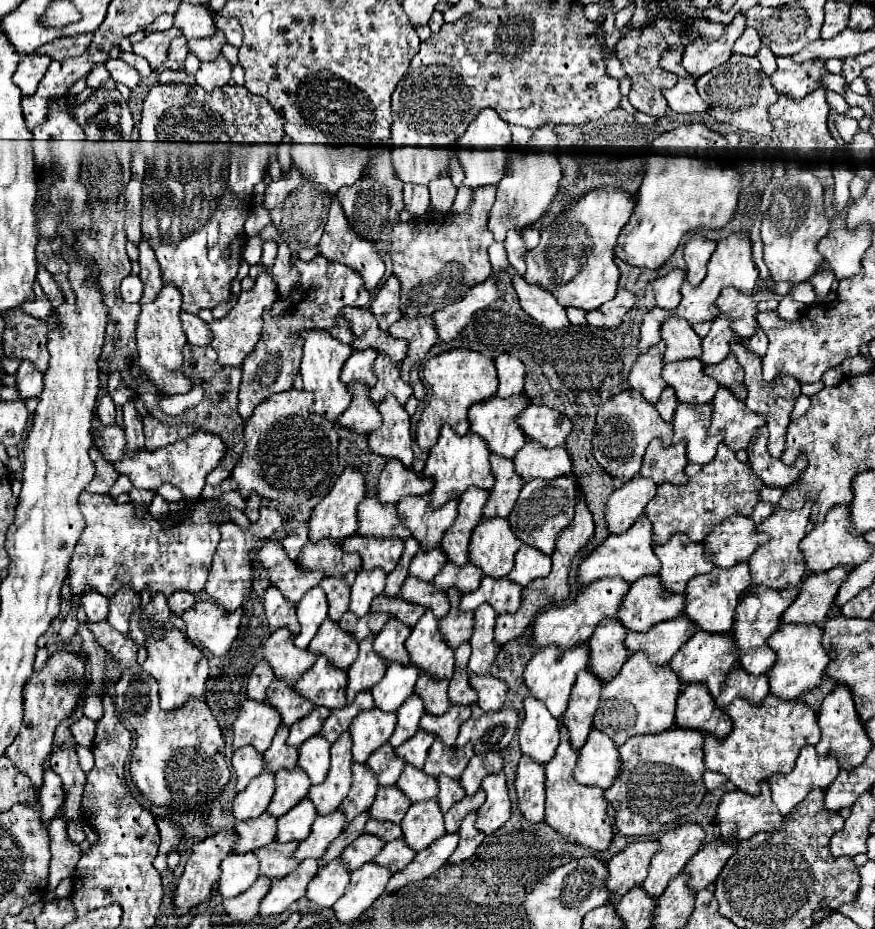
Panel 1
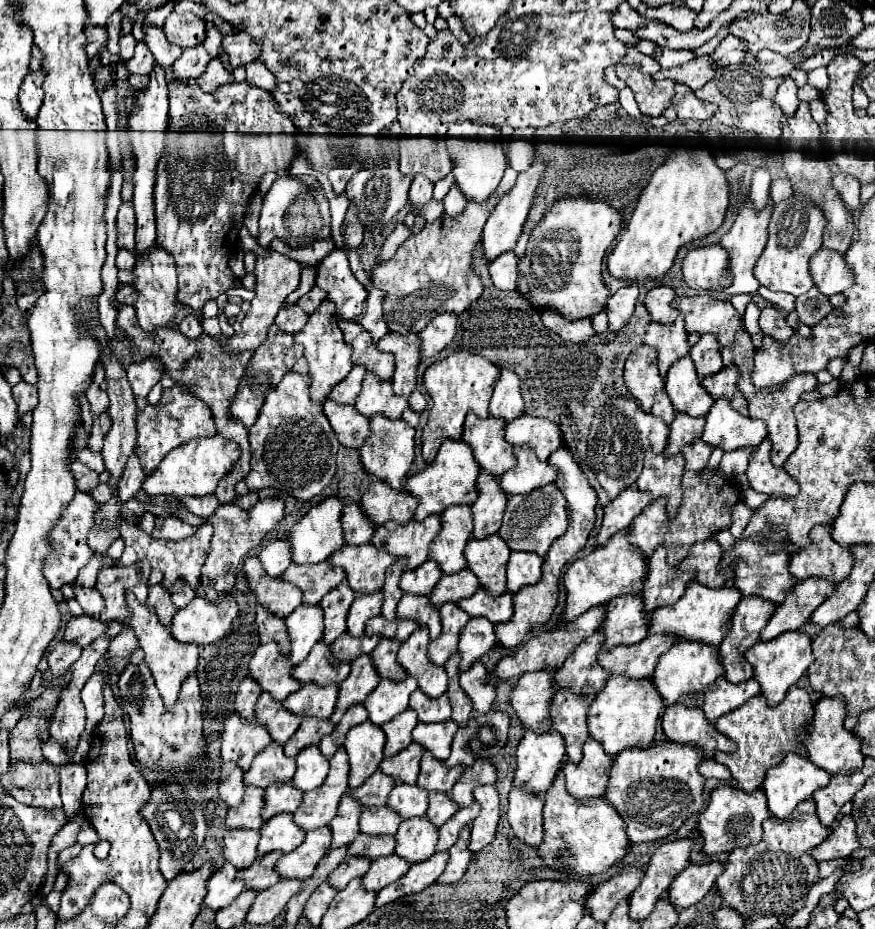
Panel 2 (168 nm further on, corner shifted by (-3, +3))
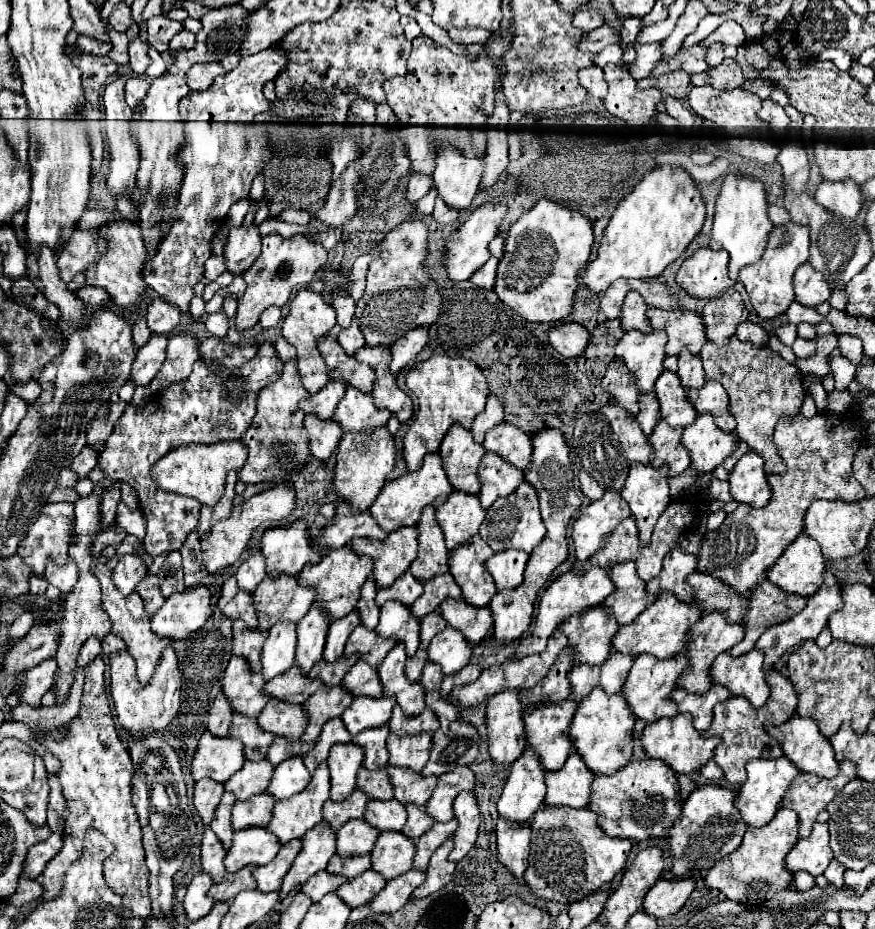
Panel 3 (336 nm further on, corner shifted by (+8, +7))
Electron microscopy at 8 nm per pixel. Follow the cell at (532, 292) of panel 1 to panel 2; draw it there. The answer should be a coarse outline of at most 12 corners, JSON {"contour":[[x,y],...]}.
{"contour":[[542,311],[542,323],[576,345],[596,335],[592,319],[568,323],[552,311]]}

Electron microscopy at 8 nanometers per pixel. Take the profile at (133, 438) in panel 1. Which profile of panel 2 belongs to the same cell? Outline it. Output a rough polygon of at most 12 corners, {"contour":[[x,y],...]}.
{"contour":[[130,455],[118,497],[130,501],[142,489],[144,471]]}

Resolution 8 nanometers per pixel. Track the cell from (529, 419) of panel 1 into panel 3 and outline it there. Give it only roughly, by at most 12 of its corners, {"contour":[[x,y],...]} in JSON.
{"contour":[[503,421],[483,445],[525,469],[533,453],[531,433]]}

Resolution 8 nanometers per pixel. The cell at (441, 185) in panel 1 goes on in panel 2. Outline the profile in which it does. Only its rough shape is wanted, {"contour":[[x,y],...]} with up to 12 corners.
{"contour":[[452,185],[444,197],[444,213],[456,219],[466,203],[460,189]]}

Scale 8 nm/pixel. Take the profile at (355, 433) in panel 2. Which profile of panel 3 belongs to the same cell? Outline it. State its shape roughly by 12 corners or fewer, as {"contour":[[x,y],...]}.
{"contour":[[305,417],[311,455],[325,461],[343,437],[337,423]]}

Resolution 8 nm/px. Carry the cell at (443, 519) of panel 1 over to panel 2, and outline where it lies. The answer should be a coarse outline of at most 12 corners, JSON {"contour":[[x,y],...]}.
{"contour":[[440,515],[408,527],[386,523],[372,545],[420,567],[440,531]]}

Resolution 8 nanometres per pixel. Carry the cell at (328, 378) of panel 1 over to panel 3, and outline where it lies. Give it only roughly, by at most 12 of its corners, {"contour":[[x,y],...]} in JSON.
{"contour":[[299,289],[281,333],[297,349],[309,393],[329,383],[317,343],[333,329],[335,309]]}

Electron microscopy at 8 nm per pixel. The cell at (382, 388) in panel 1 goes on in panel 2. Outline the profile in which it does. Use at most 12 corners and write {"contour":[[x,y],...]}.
{"contour":[[366,373],[354,407],[400,419],[408,403],[392,395],[392,383]]}

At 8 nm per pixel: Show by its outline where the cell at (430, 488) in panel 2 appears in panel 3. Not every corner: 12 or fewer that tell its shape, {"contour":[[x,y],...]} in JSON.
{"contour":[[441,455],[385,483],[369,511],[385,531],[415,525],[453,487]]}

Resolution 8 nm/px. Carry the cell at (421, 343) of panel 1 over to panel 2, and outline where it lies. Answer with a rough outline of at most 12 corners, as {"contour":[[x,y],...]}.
{"contour":[[388,333],[378,351],[392,353],[394,395],[406,397],[414,413],[426,409],[416,387],[418,335]]}

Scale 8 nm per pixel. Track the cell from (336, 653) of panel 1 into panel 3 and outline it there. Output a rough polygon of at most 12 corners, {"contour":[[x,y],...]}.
{"contour":[[297,665],[265,683],[265,693],[289,703],[307,701],[323,683]]}

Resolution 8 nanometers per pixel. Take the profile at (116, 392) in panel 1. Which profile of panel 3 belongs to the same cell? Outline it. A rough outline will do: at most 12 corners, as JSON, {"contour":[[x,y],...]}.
{"contour":[[165,335],[139,347],[129,381],[149,385],[165,361]]}

